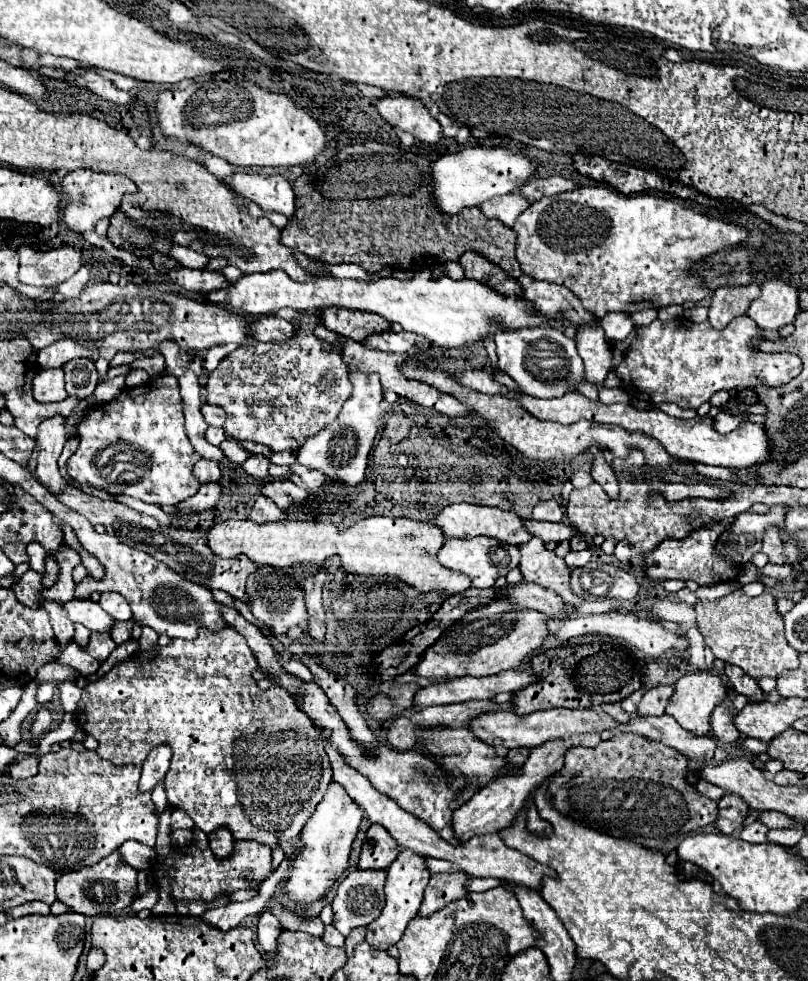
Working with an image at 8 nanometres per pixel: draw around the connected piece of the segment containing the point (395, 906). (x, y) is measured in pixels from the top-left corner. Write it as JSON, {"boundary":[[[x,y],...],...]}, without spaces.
{"boundary":[[[401,849],[399,857],[395,859],[395,863],[389,865],[387,869],[387,883],[385,883],[385,895],[387,895],[387,905],[383,909],[383,913],[367,925],[367,943],[375,949],[389,949],[391,945],[395,945],[401,937],[403,931],[407,927],[407,923],[417,915],[419,907],[421,907],[421,899],[423,899],[423,891],[427,887],[431,873],[425,865],[425,857],[417,855],[411,849]]]}

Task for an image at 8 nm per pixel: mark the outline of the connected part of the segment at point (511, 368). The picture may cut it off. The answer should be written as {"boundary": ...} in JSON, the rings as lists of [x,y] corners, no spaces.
{"boundary":[[[525,327],[519,331],[497,331],[493,335],[497,345],[499,369],[507,373],[523,393],[539,399],[563,397],[575,391],[577,383],[583,381],[583,361],[577,353],[575,339],[567,337],[555,327]]]}

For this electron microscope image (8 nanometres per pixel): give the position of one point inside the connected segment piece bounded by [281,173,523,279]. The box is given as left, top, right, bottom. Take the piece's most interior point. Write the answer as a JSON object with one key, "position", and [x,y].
{"position":[390,231]}

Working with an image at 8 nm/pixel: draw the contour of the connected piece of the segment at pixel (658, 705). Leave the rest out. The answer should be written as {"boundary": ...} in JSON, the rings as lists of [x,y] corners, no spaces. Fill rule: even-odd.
{"boundary":[[[659,685],[659,687],[649,689],[643,695],[643,699],[639,701],[637,713],[643,717],[649,717],[649,715],[661,717],[665,713],[665,707],[667,707],[671,695],[673,695],[673,687],[669,687],[669,685]]]}

